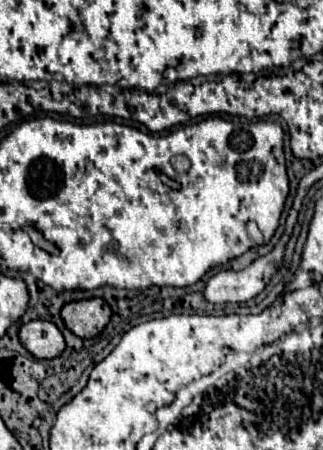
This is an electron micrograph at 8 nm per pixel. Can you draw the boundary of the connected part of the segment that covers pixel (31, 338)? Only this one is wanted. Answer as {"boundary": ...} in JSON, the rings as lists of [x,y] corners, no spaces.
{"boundary":[[[29,321],[19,329],[21,345],[37,359],[55,359],[65,349],[61,331],[51,321]]]}

